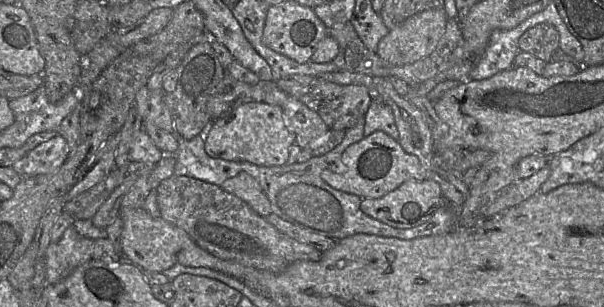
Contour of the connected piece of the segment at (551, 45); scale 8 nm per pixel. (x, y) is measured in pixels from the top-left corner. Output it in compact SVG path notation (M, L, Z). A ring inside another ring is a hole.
M540 23L525 31L519 38L519 49L548 63L559 48L559 33L551 24Z

